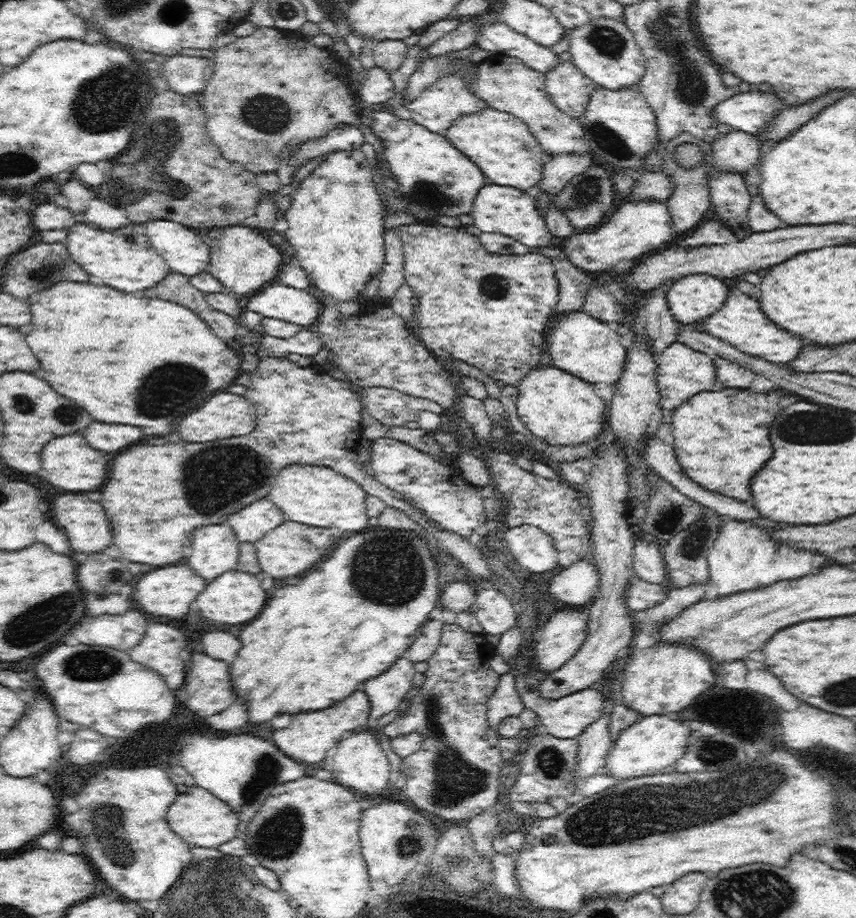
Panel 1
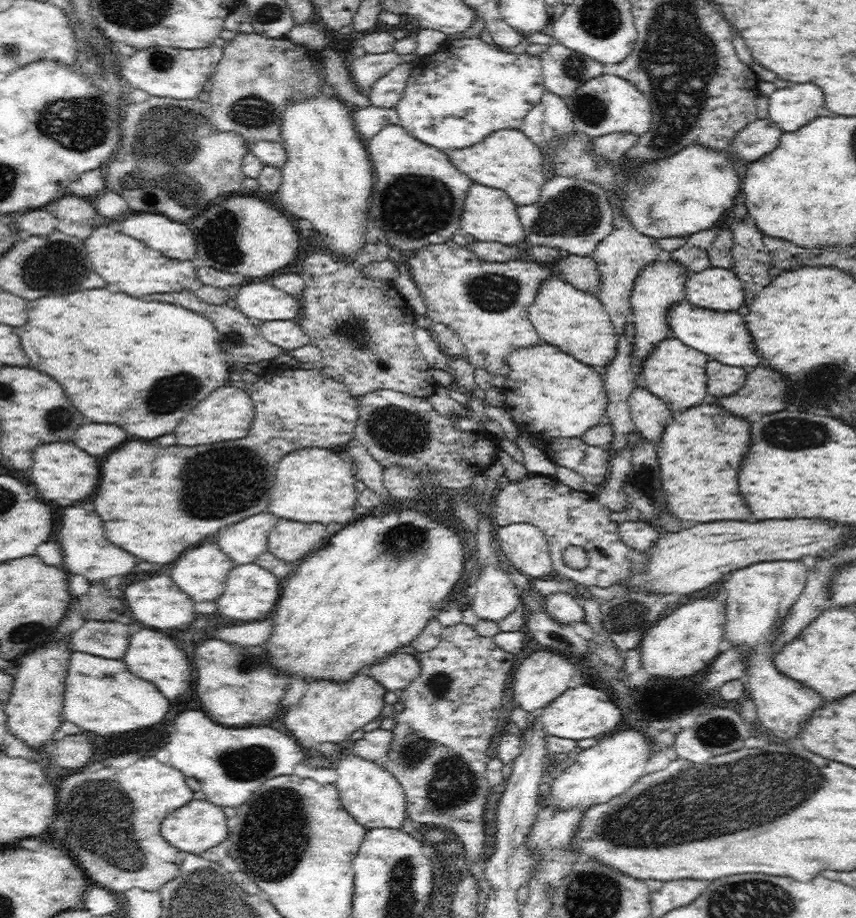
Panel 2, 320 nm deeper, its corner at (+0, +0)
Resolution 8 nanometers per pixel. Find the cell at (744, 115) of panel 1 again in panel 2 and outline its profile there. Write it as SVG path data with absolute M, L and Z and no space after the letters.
M796 84L792 88L776 90L768 97L768 119L776 123L782 132L794 132L808 122L820 118L820 110L824 110L824 92L816 84Z

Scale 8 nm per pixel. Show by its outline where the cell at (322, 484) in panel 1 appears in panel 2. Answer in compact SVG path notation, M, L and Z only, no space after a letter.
M301 448L281 458L280 462L278 462L277 470L276 484L273 486L271 502L268 506L268 511L276 518L324 525L336 523L340 527L353 523L359 518L355 513L355 507L358 505L358 492L354 488L358 477L352 471L350 463L339 456L339 451L331 448Z

